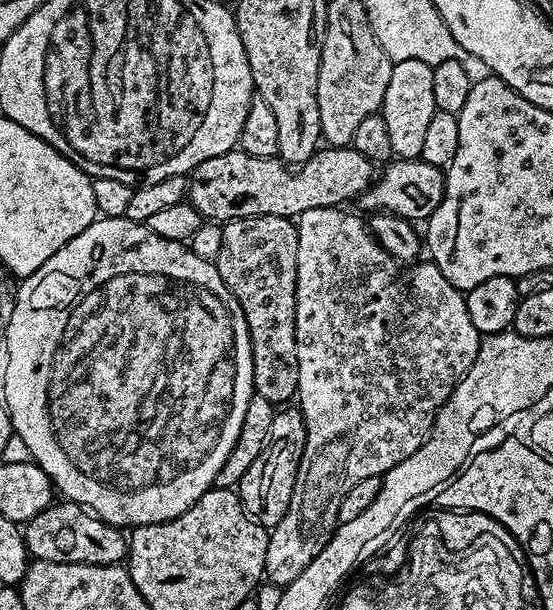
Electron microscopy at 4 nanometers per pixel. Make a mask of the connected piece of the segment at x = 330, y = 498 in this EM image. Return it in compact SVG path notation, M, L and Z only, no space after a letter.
M315 207L311 211L303 211L296 218L297 227L297 302L295 303L295 331L297 332L297 354L299 355L299 383L297 384L296 404L299 406L305 426L307 427L307 443L303 451L303 459L299 463L295 491L291 495L291 507L287 515L279 524L271 529L265 556L264 576L268 584L284 587L295 579L319 551L333 536L334 529L339 522L339 503L343 503L343 495L355 487L355 483L363 483L363 479L381 477L391 467L403 463L407 455L415 455L419 447L428 439L429 432L433 429L433 420L437 413L447 403L447 399L461 382L461 378L475 363L475 355L479 355L482 333L471 323L471 315L467 315L465 293L455 288L452 283L439 271L432 260L425 259L420 263L402 267L397 258L390 255L386 249L377 242L373 230L365 225L353 213L344 213L341 207L324 209Z

